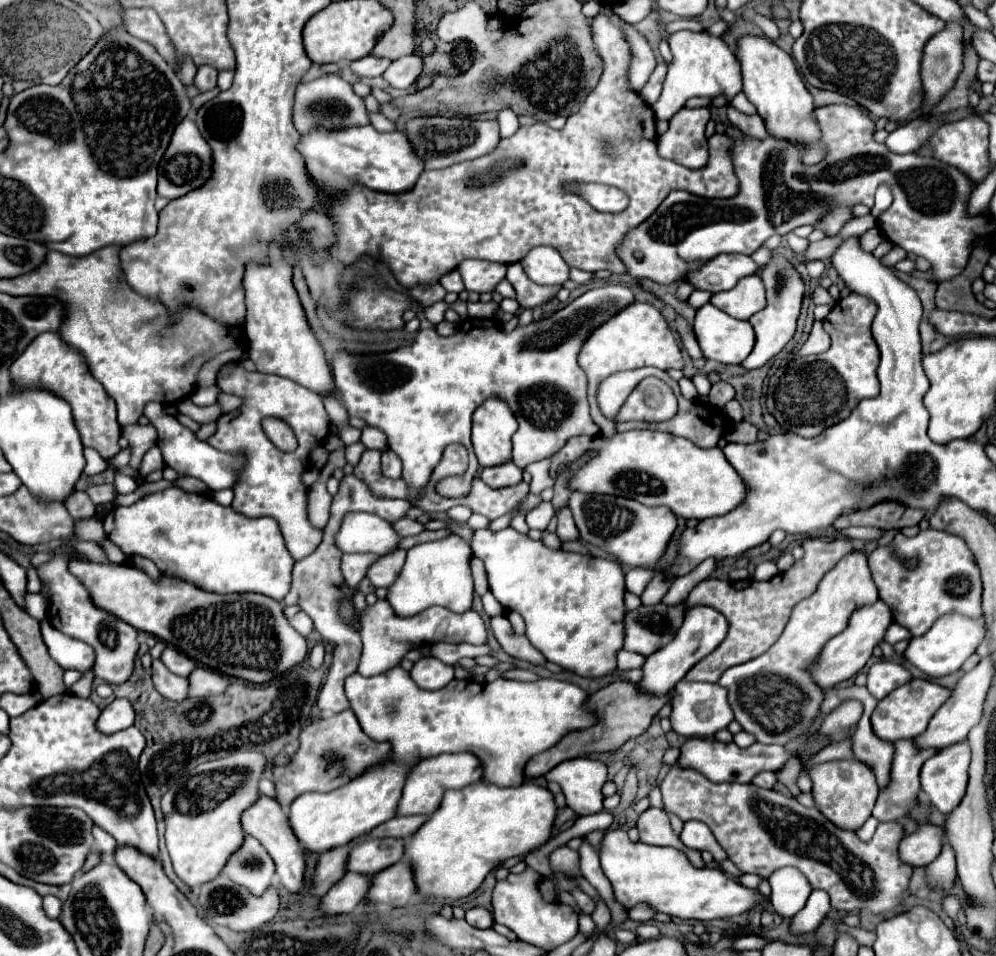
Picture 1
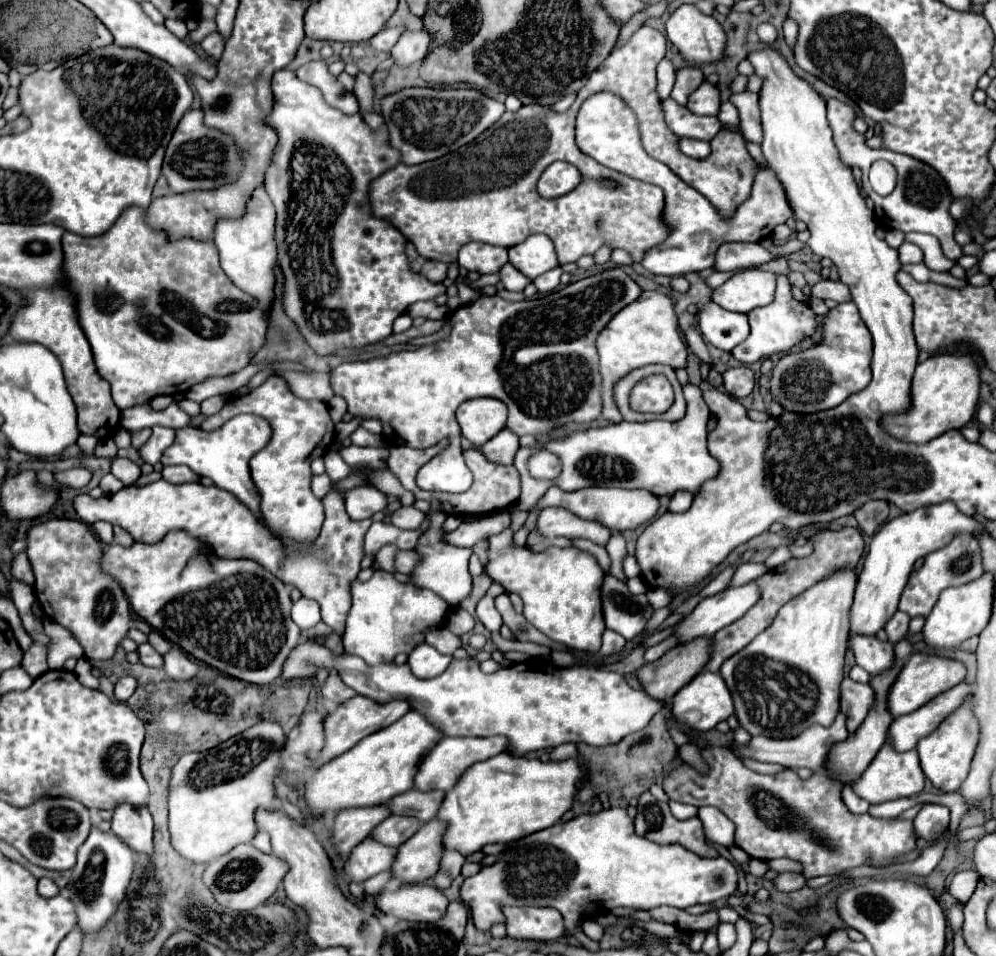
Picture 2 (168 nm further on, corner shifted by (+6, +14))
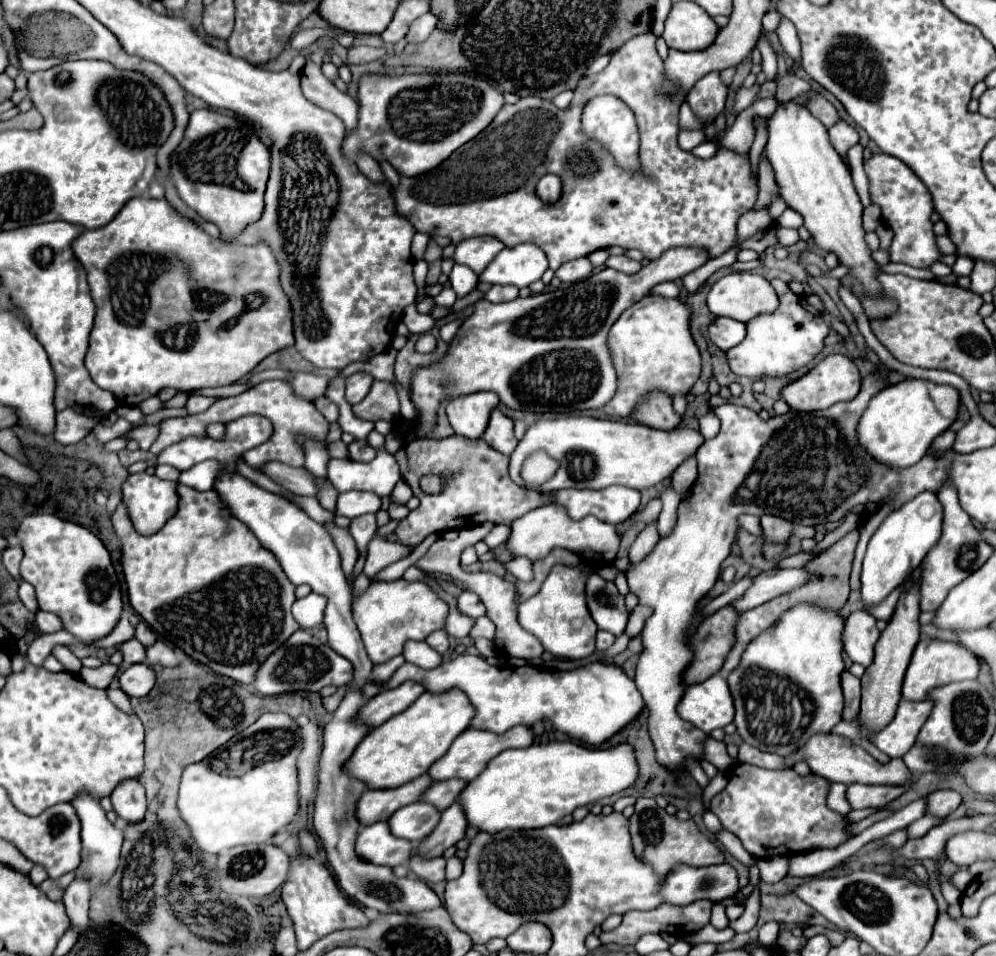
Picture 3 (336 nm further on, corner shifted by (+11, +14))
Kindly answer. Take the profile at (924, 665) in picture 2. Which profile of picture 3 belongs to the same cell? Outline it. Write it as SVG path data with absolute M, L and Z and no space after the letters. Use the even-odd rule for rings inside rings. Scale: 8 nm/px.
M922 636L914 648L910 666L906 670L904 684L902 684L902 696L906 700L918 702L918 700L926 698L928 690L950 684L950 682L974 680L974 678L978 678L978 672L980 672L980 658L974 656L968 648L960 646L958 642L944 642L944 640L934 640L934 638Z

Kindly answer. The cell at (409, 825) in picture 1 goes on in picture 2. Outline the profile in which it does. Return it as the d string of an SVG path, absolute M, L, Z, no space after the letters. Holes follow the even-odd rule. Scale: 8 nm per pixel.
M409 790L401 796L391 798L389 808L391 814L397 816L413 816L421 822L429 822L435 818L437 814L437 806L441 806L441 798L445 796L445 792L429 792L429 794L421 794L419 790Z

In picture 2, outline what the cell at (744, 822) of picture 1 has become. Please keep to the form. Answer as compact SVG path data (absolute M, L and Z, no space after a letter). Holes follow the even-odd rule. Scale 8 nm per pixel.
M701 748L699 750L703 760L707 762L709 770L707 772L697 772L693 766L689 764L681 764L677 768L673 768L665 778L663 778L663 790L665 794L671 798L671 800L677 800L677 802L683 802L683 804L691 804L691 806L715 806L719 808L733 824L735 824L735 846L739 846L741 850L745 850L751 858L757 858L759 854L793 854L795 858L791 860L797 860L803 864L803 874L805 878L813 878L813 876L839 876L841 872L845 870L853 870L853 868L859 868L859 866L873 866L873 868L879 868L883 864L887 864L889 860L895 860L903 854L909 854L911 850L915 850L915 836L913 836L913 826L911 826L911 820L905 820L905 818L875 818L871 814L851 814L847 810L847 806L843 804L841 800L841 784L839 782L833 782L829 780L823 772L815 772L809 780L801 780L793 770L785 770L785 772L779 772L779 774L773 774L773 776L765 776L765 774L757 774L753 770L749 770L729 748Z

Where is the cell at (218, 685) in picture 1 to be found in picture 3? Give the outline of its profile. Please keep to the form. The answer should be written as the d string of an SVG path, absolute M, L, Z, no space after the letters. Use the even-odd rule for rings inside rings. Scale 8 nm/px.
M154 642L152 646L146 648L146 664L154 666L154 664L160 664L160 666L176 666L178 664L178 658L174 654L174 650L170 650L170 646L166 646L164 642Z

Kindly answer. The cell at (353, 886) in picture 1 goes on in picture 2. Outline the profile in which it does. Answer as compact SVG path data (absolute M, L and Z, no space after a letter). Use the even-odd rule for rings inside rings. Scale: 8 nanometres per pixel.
M365 838L353 848L349 858L343 862L343 876L347 882L365 882L371 876L389 870L397 848L381 846L379 842Z

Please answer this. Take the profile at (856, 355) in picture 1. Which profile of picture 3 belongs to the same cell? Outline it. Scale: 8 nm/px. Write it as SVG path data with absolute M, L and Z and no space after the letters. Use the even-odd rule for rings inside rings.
M826 356L816 368L812 368L806 376L796 380L794 384L782 390L782 398L790 404L794 412L814 412L824 410L836 402L854 400L860 392L862 380L856 364L848 356Z

